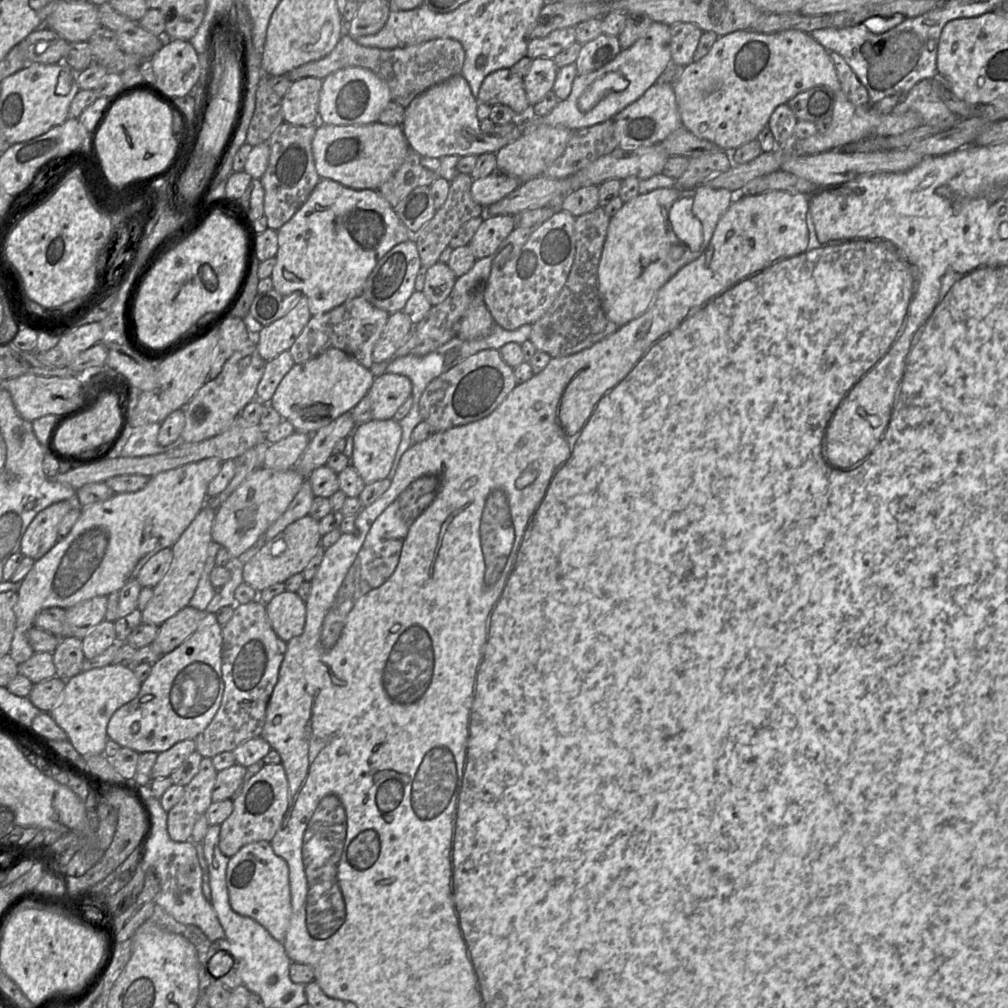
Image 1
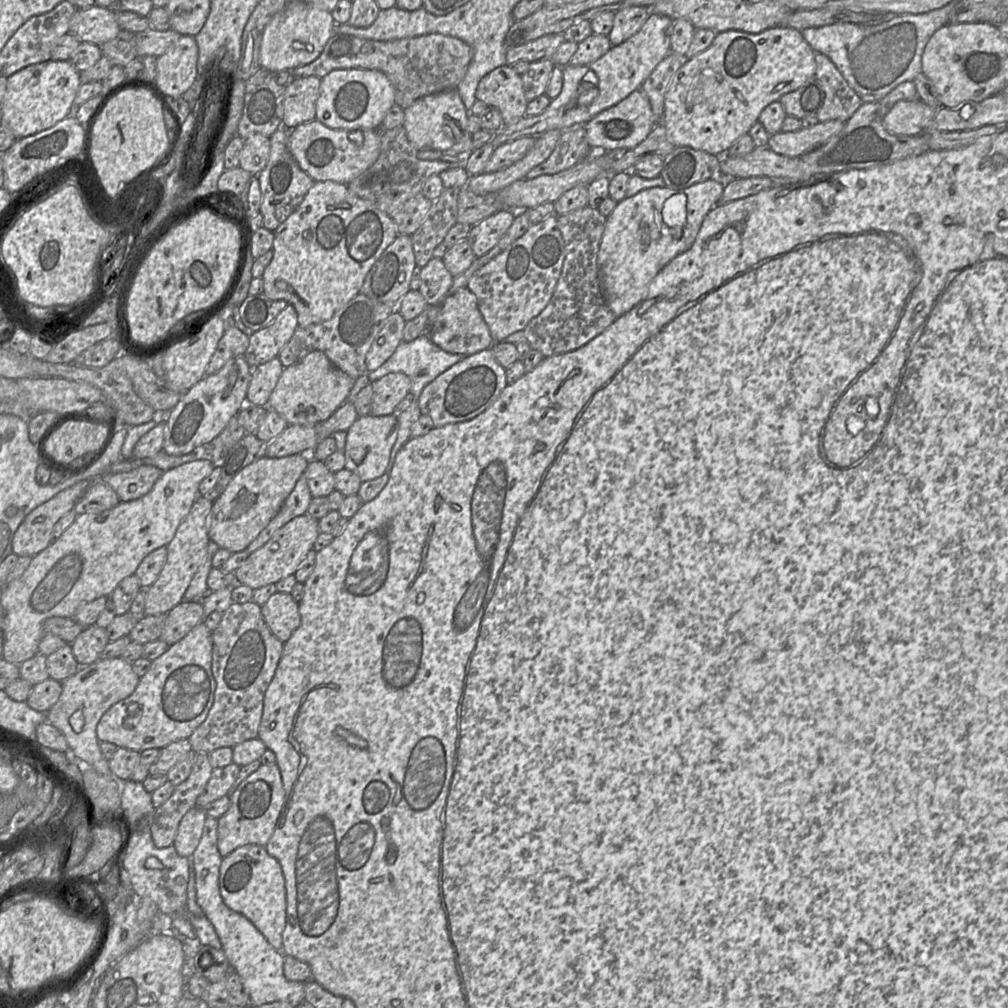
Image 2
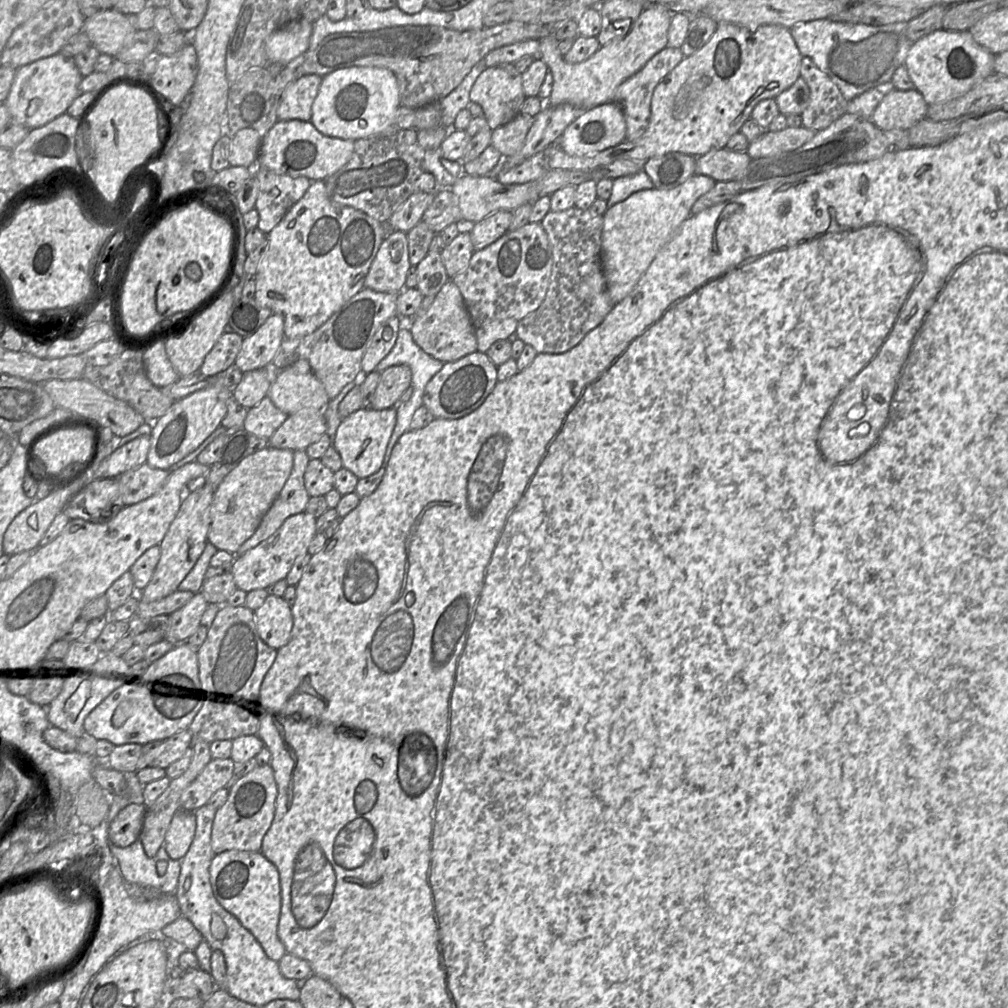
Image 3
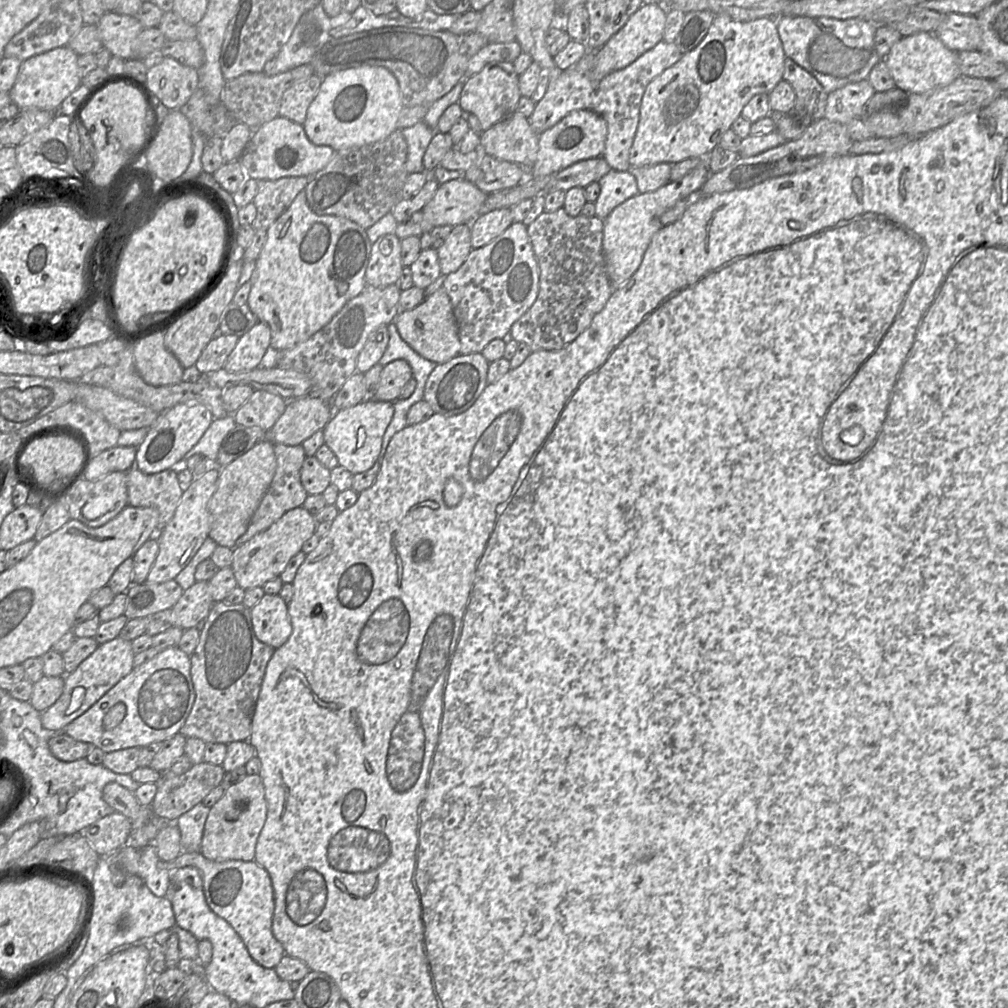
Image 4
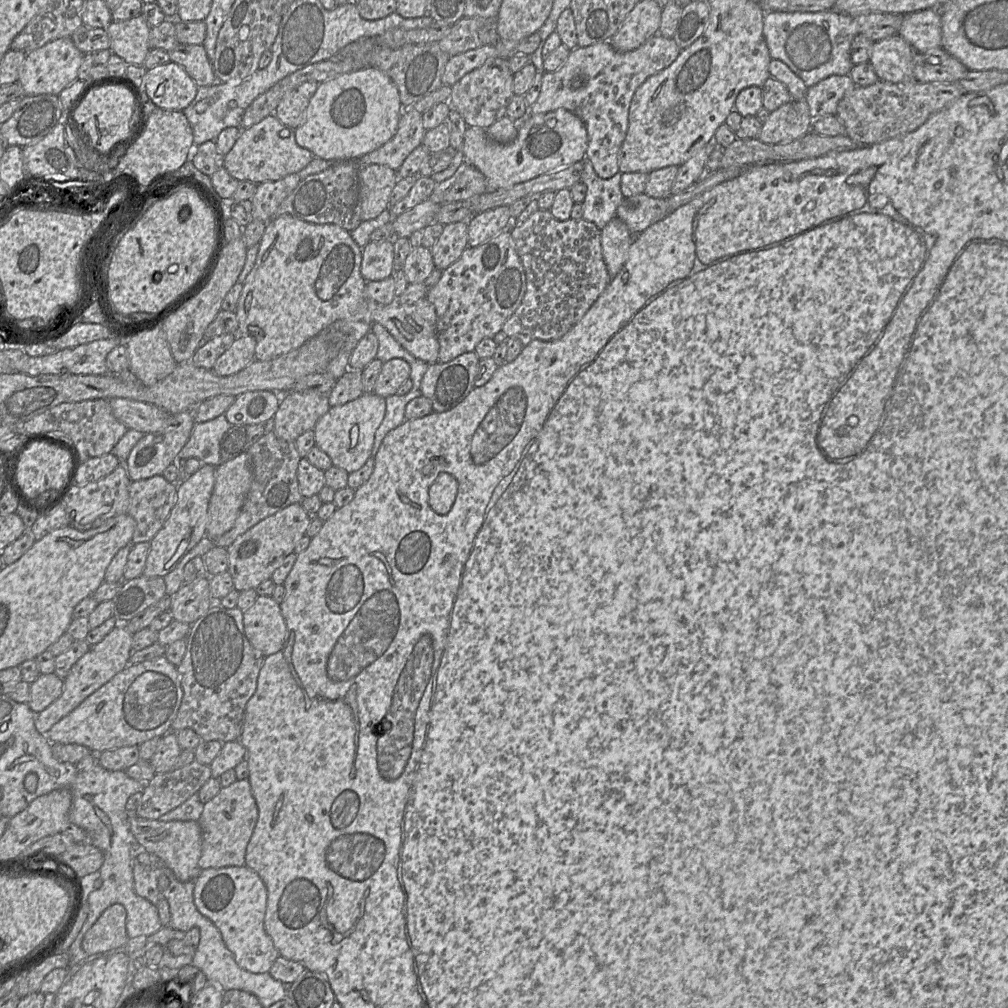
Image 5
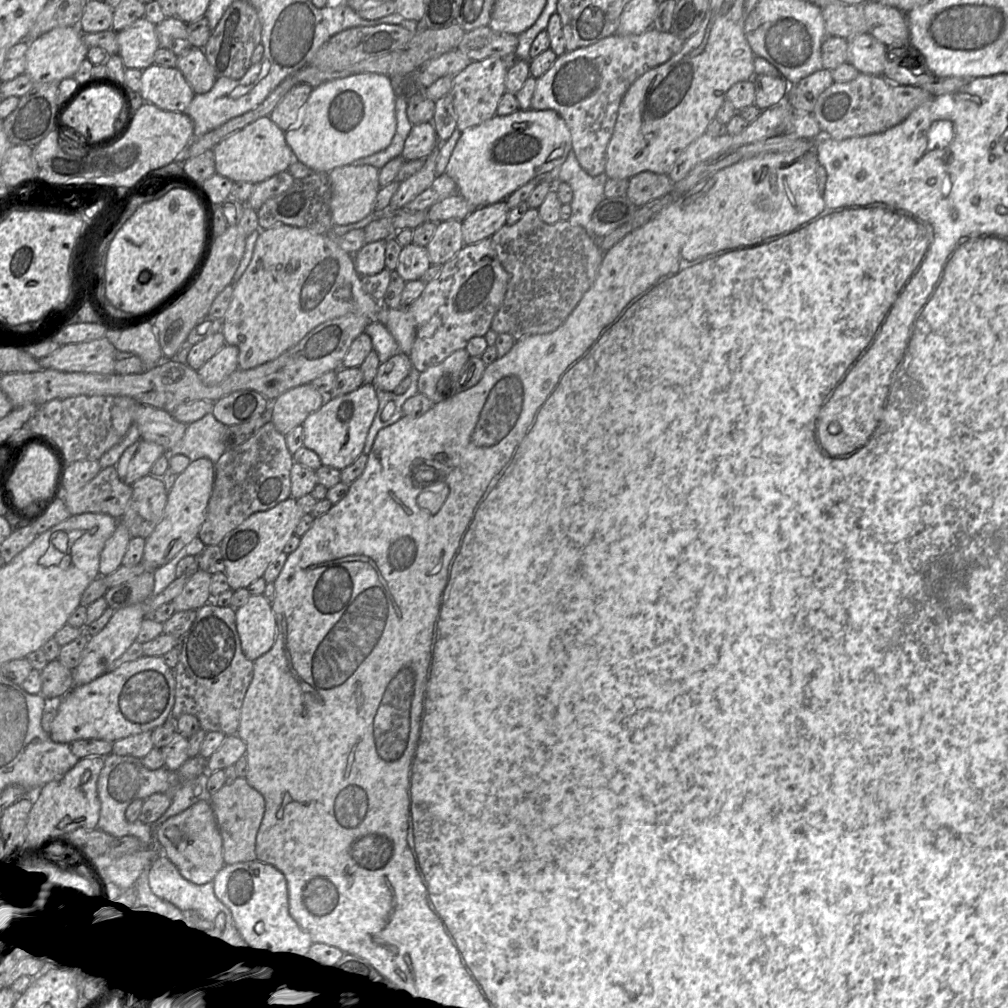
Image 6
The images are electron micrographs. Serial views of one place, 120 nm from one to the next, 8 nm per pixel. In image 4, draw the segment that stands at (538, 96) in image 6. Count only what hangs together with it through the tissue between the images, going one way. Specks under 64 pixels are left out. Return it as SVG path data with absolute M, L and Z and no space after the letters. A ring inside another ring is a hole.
M664 40L646 51L627 67L606 75L601 80L592 78L595 50L589 50L579 61L563 70L555 79L550 79L543 98L536 103L529 117L530 126L539 135L556 125L574 110L590 110L604 118L607 137L602 157L611 170L629 171L629 151L639 124L640 105L648 84L663 71L673 66L682 57L674 42Z

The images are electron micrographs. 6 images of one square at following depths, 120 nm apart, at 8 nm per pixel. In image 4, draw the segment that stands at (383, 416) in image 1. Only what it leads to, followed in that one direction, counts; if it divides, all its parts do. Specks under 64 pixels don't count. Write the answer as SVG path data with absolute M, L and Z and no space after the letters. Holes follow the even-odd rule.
M394 360L386 364L380 374L380 380L374 399L394 402L400 399L405 385L412 378L412 369L406 360Z

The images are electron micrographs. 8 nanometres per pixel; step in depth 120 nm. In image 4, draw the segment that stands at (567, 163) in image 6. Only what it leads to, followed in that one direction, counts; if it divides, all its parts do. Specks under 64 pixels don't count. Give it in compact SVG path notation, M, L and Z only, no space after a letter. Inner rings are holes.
M610 170L599 181L600 194L595 205L595 216L604 220L617 206L639 193L636 179L630 171Z

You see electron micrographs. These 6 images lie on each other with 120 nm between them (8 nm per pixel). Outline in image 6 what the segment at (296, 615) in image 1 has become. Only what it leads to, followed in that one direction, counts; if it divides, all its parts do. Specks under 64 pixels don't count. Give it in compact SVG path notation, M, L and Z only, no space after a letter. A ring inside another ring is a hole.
M250 595L247 602L235 610L236 628L241 641L241 648L251 661L267 653L277 637L277 623L271 603L263 595Z

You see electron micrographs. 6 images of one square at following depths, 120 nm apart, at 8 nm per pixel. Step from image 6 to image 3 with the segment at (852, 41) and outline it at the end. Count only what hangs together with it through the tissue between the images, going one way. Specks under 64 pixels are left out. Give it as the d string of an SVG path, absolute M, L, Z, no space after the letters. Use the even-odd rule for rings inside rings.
M941 29L912 43L904 67L915 89L929 105L933 105L958 98L986 77L995 74L994 56L973 39L969 30Z

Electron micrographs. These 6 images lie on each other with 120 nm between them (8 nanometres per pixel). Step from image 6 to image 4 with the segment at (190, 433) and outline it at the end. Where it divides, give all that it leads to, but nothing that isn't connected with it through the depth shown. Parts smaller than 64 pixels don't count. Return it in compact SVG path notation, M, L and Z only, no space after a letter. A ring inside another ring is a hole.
M233 414L213 419L200 440L185 454L183 461L193 455L200 454L211 464L216 464L223 439L236 425Z

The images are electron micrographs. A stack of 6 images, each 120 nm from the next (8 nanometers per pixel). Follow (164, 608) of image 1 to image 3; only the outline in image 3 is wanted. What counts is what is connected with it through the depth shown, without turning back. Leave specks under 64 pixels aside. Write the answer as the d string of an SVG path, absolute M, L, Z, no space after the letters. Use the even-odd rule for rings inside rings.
M206 483L203 487L188 492L180 509L172 521L161 546L161 555L153 576L145 589L141 590L141 600L152 602L160 600L176 590L201 556L208 541L209 507L215 489Z

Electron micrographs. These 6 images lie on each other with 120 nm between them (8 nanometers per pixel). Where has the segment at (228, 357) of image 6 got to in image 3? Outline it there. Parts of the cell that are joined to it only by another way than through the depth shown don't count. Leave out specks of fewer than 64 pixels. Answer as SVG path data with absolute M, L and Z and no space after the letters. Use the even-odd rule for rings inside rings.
M273 313L254 334L243 339L234 366L243 373L271 367L283 340L284 317Z

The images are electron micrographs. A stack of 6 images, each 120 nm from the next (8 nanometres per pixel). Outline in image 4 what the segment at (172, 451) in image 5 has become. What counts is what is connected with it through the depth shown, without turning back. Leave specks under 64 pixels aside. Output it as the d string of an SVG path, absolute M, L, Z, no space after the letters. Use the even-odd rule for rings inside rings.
M198 402L181 403L159 413L145 439L137 447L134 467L143 473L154 474L172 468L179 460L183 462L185 454L200 440L213 419L211 411Z

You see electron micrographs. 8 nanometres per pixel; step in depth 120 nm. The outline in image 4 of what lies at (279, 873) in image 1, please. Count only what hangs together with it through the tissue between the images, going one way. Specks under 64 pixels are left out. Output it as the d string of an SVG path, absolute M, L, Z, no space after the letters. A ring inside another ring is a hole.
M182 852L172 862L159 860L157 866L170 872L187 866L198 869L203 878L203 891L210 909L233 927L255 962L264 968L275 969L286 953L272 932L273 887L270 875L263 867L254 860L210 861L200 852Z

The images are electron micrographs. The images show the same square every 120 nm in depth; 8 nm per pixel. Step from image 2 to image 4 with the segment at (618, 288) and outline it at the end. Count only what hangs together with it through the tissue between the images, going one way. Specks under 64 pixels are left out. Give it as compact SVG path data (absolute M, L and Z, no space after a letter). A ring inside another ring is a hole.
M699 165L678 181L670 181L653 192L638 193L629 198L603 220L602 248L612 289L623 286L639 268L653 236L663 227L661 215L678 201L700 194L710 174L706 165Z

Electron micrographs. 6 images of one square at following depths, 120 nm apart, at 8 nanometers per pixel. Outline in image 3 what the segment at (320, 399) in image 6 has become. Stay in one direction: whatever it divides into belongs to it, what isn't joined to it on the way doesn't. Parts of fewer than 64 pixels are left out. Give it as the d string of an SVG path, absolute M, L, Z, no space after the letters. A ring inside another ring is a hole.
M303 409L292 415L274 432L268 446L292 451L305 450L316 442L327 430L324 412Z

